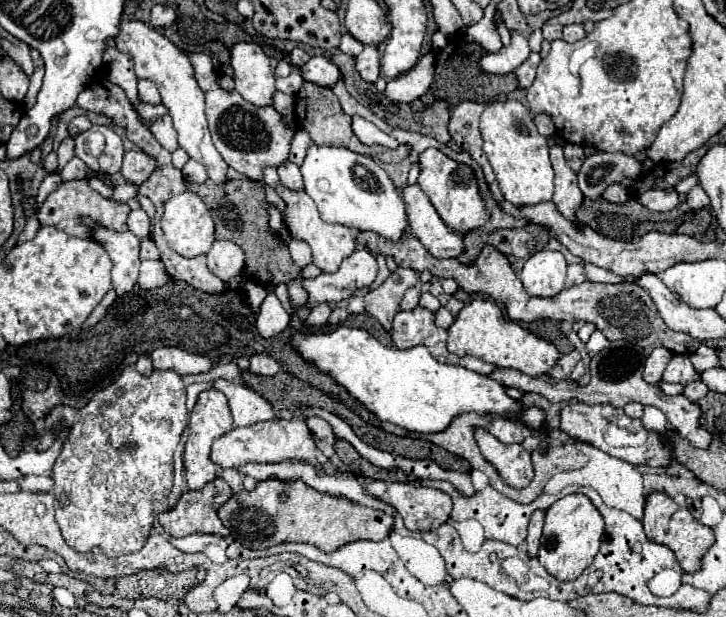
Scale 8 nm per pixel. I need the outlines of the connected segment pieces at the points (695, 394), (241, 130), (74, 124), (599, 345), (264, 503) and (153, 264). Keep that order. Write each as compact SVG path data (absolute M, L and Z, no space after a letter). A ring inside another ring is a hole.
M694 381L694 383L688 383L686 389L684 389L684 395L690 399L690 401L698 401L700 397L704 397L708 393L708 387L702 383L702 381Z
M186 53L194 67L196 81L200 89L206 95L206 117L208 117L208 127L212 133L212 141L222 155L222 159L236 169L238 173L260 181L264 167L272 165L278 167L282 161L288 159L290 151L290 141L294 137L294 131L290 131L282 123L282 115L276 113L272 107L256 107L250 105L248 101L242 99L238 91L222 91L220 85L216 83L216 73L212 67L212 61L204 53Z
M80 115L80 117L76 117L76 119L72 119L70 121L70 125L68 125L68 129L70 129L70 135L72 137L76 137L78 133L82 133L82 131L88 131L92 127L92 123L90 123L90 119L86 117L86 115Z
M595 330L585 346L586 351L588 351L588 355L590 355L590 357L594 357L598 351L602 351L602 349L606 349L606 347L608 347L608 339L600 333L600 330Z
M266 479L260 481L252 491L242 491L232 495L220 509L220 521L230 529L232 537L248 549L266 549L276 543L294 541L294 543L312 543L318 549L330 553L350 541L356 539L372 539L380 541L388 537L392 529L392 515L384 511L376 511L354 503L346 497L336 497L330 493L318 493L302 479L282 481L282 479ZM286 491L288 501L282 503L278 495Z
M160 259L156 261L142 261L138 285L142 289L156 289L168 281L168 271Z

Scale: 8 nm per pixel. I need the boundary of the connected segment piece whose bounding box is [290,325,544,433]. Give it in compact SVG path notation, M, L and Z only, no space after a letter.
M334 325L334 329L320 333L296 331L290 339L290 345L298 355L302 355L302 359L312 363L318 371L330 375L342 387L346 387L346 391L378 419L394 423L408 431L438 433L448 427L454 415L466 411L474 411L480 415L522 415L522 419L530 427L540 429L544 425L542 409L530 407L524 411L520 403L510 399L502 385L498 385L490 377L478 375L458 365L438 363L424 345L402 351L396 347L388 349L364 329L354 329L346 325Z

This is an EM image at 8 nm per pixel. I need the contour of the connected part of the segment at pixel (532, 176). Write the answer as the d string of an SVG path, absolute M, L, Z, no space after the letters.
M498 99L490 103L480 117L482 149L496 173L502 195L514 205L536 205L552 199L554 171L548 159L548 139L542 137L528 109L516 99Z

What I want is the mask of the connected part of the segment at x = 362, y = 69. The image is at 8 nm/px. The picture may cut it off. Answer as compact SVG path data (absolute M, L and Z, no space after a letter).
M366 45L364 51L356 57L358 73L370 83L374 83L374 51L378 51L376 45Z

